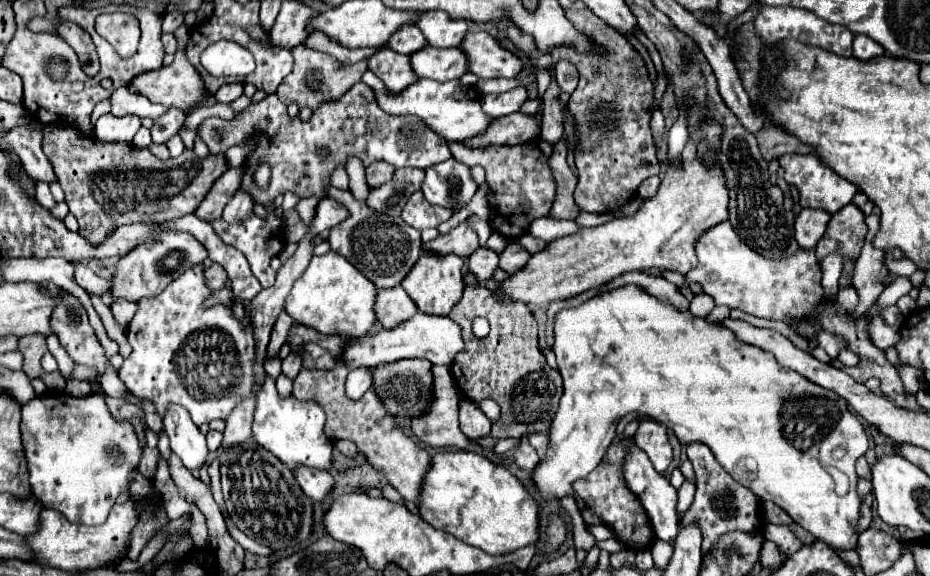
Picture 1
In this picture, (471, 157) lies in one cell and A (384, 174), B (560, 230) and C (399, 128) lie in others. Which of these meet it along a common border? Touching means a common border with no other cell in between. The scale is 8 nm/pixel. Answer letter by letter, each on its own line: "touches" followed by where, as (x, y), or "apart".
A: apart
B: touches (534, 219)
C: touches (449, 149)

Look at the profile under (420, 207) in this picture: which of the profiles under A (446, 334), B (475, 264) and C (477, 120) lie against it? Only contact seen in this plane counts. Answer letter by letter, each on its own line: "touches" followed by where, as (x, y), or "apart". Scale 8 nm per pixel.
A: apart
B: apart
C: apart

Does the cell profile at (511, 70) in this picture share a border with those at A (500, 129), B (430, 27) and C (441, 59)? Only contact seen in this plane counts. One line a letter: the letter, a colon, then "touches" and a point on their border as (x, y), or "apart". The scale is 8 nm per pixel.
A: apart
B: touches (463, 37)
C: touches (465, 57)

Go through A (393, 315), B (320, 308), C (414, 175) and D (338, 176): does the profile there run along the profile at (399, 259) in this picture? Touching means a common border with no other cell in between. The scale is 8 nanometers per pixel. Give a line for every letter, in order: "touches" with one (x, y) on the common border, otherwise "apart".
A: touches (388, 288)
B: touches (356, 268)
C: touches (378, 211)
D: touches (340, 188)

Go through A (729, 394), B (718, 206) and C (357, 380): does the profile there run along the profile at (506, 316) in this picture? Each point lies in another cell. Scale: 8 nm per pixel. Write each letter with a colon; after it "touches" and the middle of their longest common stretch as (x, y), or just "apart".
A: touches (559, 400)
B: touches (507, 302)
C: apart

